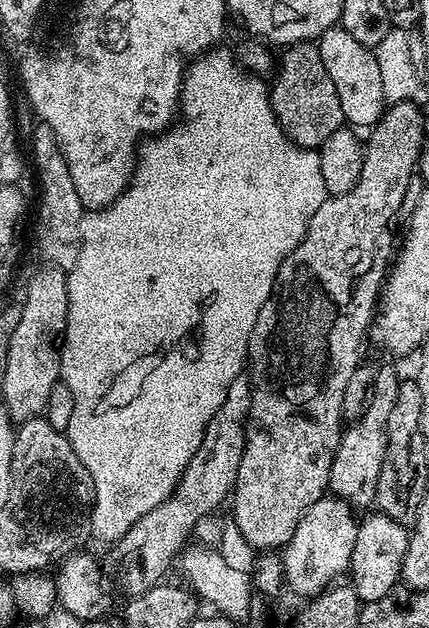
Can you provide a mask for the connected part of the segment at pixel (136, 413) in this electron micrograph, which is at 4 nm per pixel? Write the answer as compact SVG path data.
M224 47L209 49L207 53L197 57L195 61L185 68L184 85L180 89L180 103L182 106L182 119L177 120L175 124L165 129L164 132L147 138L139 146L136 154L136 170L133 171L132 179L128 182L127 187L120 192L120 196L115 197L105 209L93 209L85 212L84 219L80 222L78 263L67 274L68 318L66 319L63 338L59 344L60 381L66 387L70 387L70 395L74 395L74 415L70 419L70 427L66 436L74 447L78 459L91 475L92 485L96 489L96 500L92 506L92 537L95 540L108 541L107 543L115 543L118 539L122 539L122 535L126 535L126 531L138 518L144 515L146 511L156 507L158 503L165 501L175 491L176 484L180 481L180 476L184 474L186 463L190 463L190 459L194 459L194 451L198 451L198 443L202 443L202 435L206 431L206 423L210 423L210 415L214 415L214 411L218 411L218 407L222 407L222 399L226 399L226 391L230 387L230 383L234 383L234 379L245 372L246 362L248 361L248 340L254 331L254 323L258 323L258 311L262 311L264 304L272 298L272 290L276 288L276 276L282 267L282 263L294 251L294 247L298 247L298 243L302 243L302 239L308 230L308 221L314 219L314 211L318 211L318 207L322 207L322 203L328 200L330 196L326 191L326 182L322 180L322 163L320 162L319 152L314 149L303 149L302 146L294 144L289 139L276 121L276 116L272 110L269 86L261 78L245 71L242 68L241 62L236 57L235 59L232 58L224 50Z

